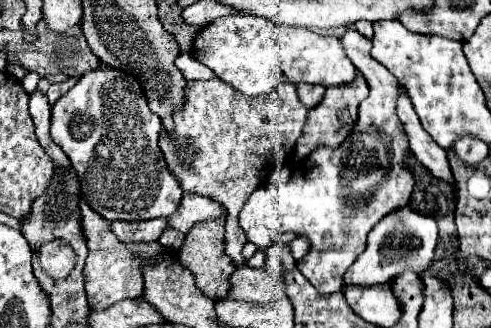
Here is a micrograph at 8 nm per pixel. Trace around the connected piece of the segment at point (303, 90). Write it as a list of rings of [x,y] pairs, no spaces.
[[[299,84],[299,86],[297,86],[297,94],[299,94],[299,100],[301,100],[307,108],[313,108],[313,106],[317,106],[319,100],[323,98],[325,88],[323,88],[323,86],[311,86],[311,84]]]

